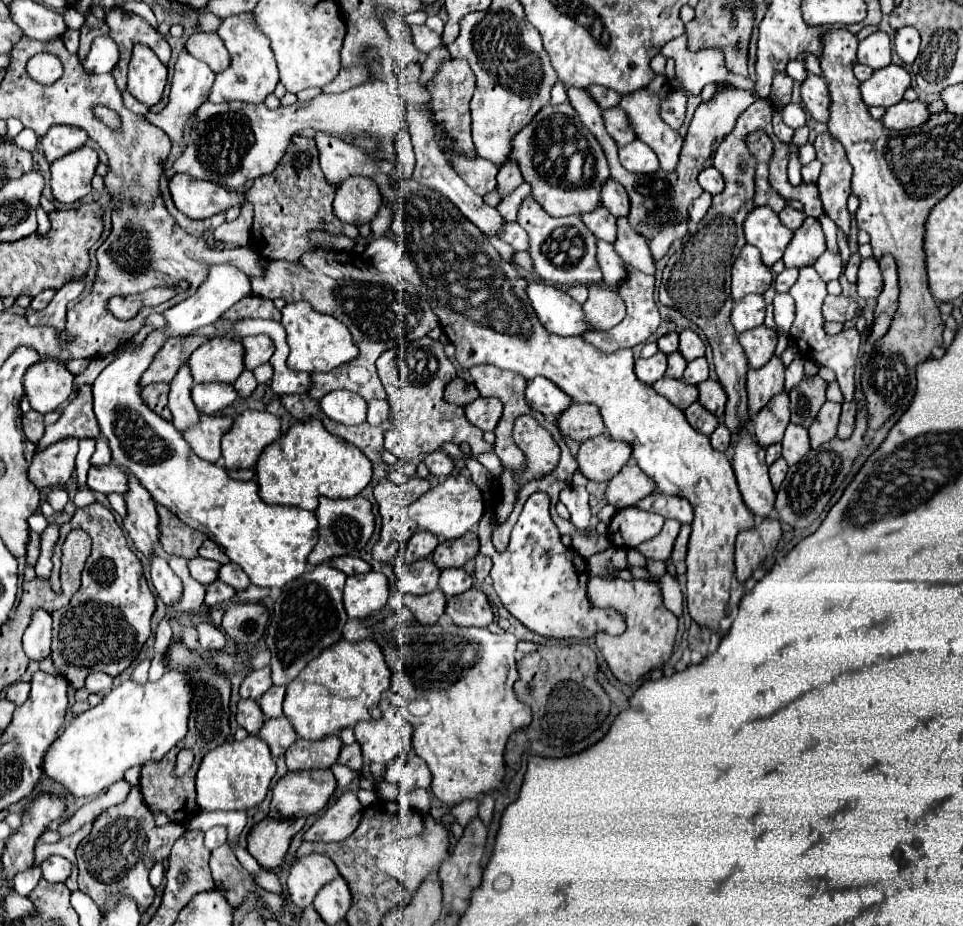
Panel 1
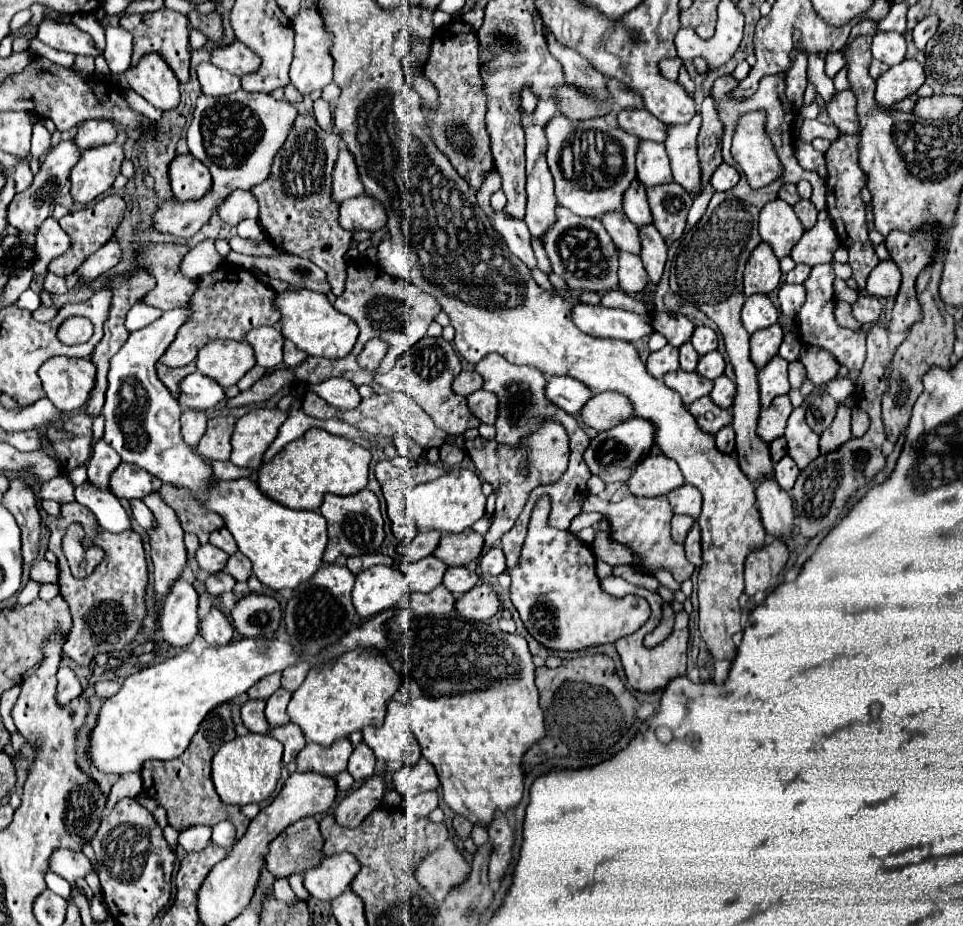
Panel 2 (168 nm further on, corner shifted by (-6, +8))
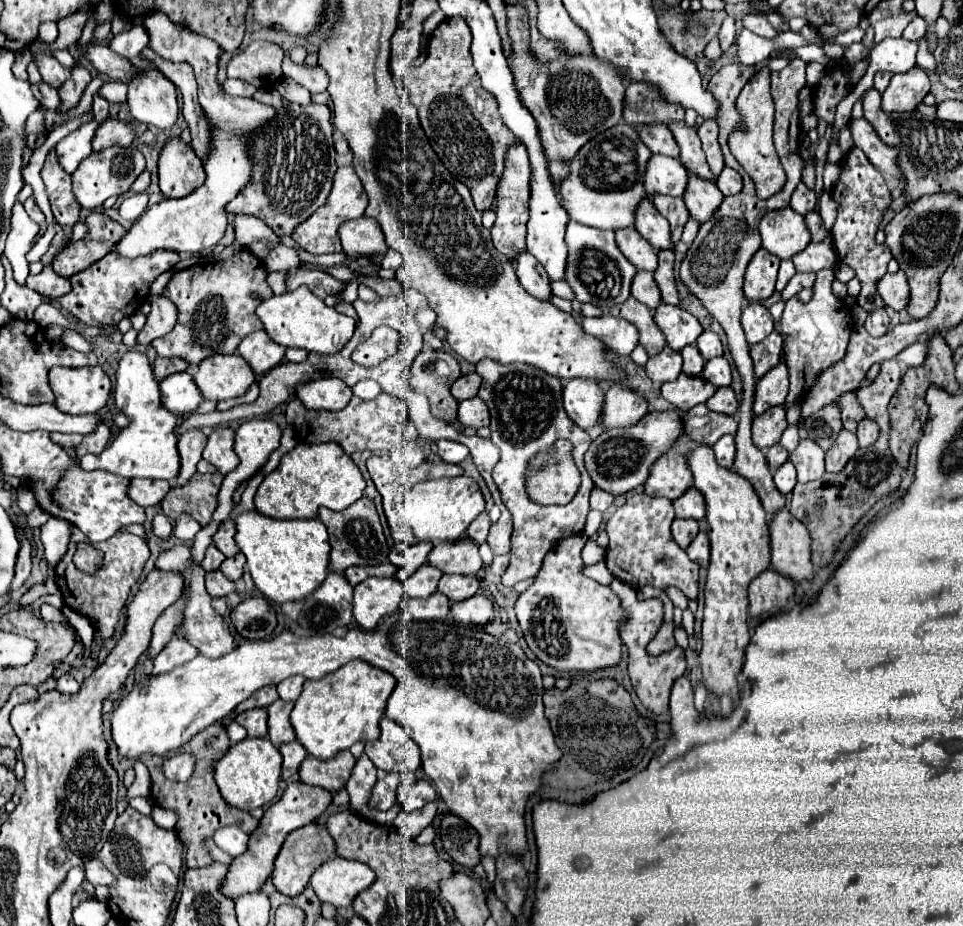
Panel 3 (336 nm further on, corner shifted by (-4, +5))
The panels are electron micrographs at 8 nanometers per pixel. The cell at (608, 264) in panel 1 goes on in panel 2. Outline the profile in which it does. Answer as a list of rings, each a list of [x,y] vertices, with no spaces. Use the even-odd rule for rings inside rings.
[[[619,251],[619,287],[627,293],[641,293],[645,291],[649,277],[645,275],[645,267],[639,255]]]

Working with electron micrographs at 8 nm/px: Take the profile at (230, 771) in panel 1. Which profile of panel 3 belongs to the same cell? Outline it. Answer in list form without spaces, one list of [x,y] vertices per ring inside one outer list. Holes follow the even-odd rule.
[[[245,738],[233,744],[215,764],[215,782],[227,804],[241,810],[253,810],[275,798],[281,778],[281,762],[281,752],[271,744],[269,738]]]

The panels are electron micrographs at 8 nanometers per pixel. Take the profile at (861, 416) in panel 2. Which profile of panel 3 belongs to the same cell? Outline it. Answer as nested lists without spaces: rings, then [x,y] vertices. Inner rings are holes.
[[[869,418],[861,420],[859,426],[857,426],[857,438],[859,438],[859,446],[861,448],[869,448],[871,444],[875,444],[877,438],[879,438],[879,426],[877,426],[877,422],[873,422]]]

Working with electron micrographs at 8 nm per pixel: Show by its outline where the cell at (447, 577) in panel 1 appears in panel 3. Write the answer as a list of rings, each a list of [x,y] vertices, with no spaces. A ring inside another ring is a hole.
[[[441,576],[439,592],[445,594],[451,602],[471,598],[479,590],[479,580],[475,576]]]

